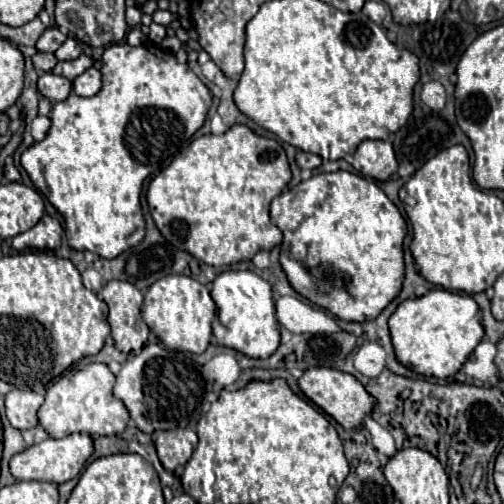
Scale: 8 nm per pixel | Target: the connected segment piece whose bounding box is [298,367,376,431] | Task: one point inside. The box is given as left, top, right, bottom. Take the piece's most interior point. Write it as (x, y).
(341, 395)

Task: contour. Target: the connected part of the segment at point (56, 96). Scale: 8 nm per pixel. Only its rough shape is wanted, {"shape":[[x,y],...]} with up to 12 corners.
{"shape":[[42,73],[38,91],[50,101],[64,101],[72,83],[60,75]]}

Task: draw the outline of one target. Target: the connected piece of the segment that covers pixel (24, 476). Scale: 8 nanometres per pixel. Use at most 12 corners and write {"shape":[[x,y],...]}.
{"shape":[[92,437],[26,447],[10,459],[16,481],[60,485],[80,473]]}

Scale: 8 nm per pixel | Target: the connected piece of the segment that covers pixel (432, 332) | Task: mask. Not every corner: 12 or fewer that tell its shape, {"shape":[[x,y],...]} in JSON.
{"shape":[[472,297],[404,299],[388,319],[396,359],[452,377],[484,337]]}

